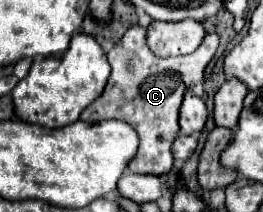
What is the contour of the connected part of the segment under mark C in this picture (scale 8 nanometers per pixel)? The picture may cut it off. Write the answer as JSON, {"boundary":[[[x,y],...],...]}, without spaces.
{"boundary":[[[131,26],[111,48],[111,52],[107,52],[113,72],[103,94],[81,112],[81,120],[125,120],[139,134],[139,150],[137,156],[133,156],[133,160],[129,162],[129,170],[135,174],[153,176],[167,174],[173,164],[171,144],[179,134],[177,118],[183,94],[189,86],[203,82],[203,70],[217,52],[217,46],[219,34],[207,32],[201,46],[193,54],[159,58],[153,56],[145,44],[145,28]]]}

